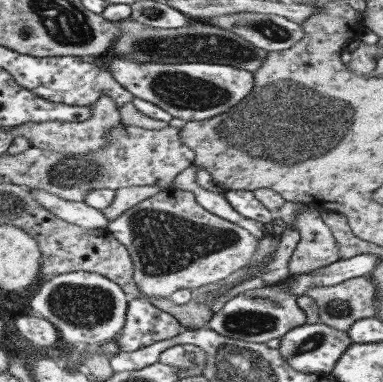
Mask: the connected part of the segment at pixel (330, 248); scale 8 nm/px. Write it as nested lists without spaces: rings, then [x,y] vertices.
[[[313,208],[311,211],[303,211],[297,214],[296,224],[300,240],[289,260],[289,271],[291,276],[301,275],[302,273],[316,270],[342,259],[336,239],[332,234],[331,228],[323,221],[319,208]]]

